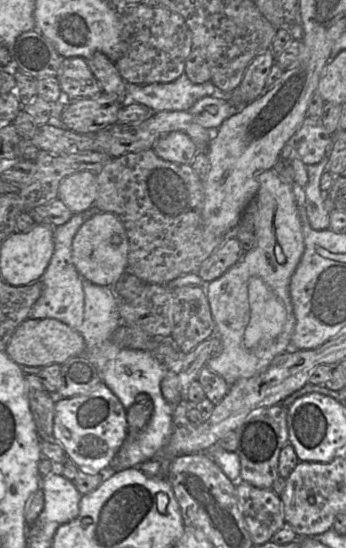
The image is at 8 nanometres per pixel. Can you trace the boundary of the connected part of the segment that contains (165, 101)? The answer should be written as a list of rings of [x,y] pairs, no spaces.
[[[183,73],[169,83],[138,85],[125,81],[125,91],[127,101],[143,104],[153,113],[158,113],[162,111],[188,111],[197,100],[217,94],[218,88],[212,81],[194,84]]]

